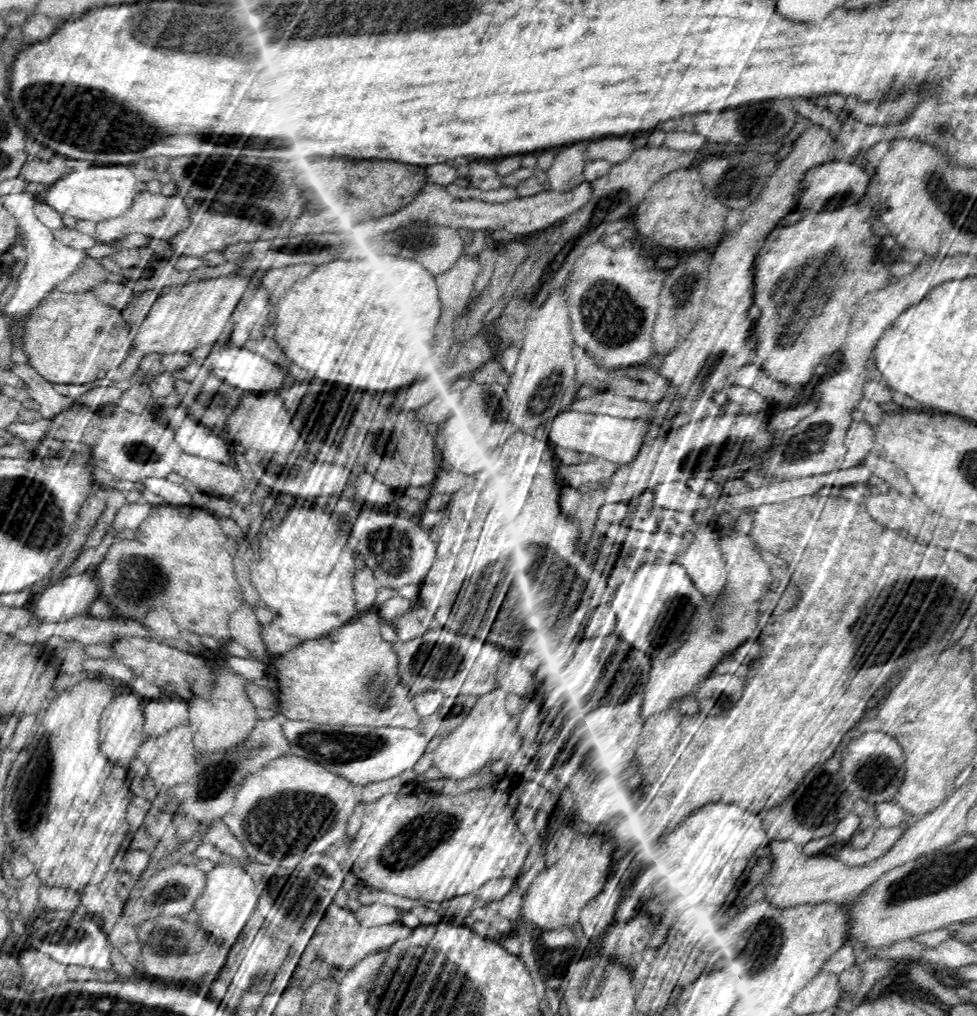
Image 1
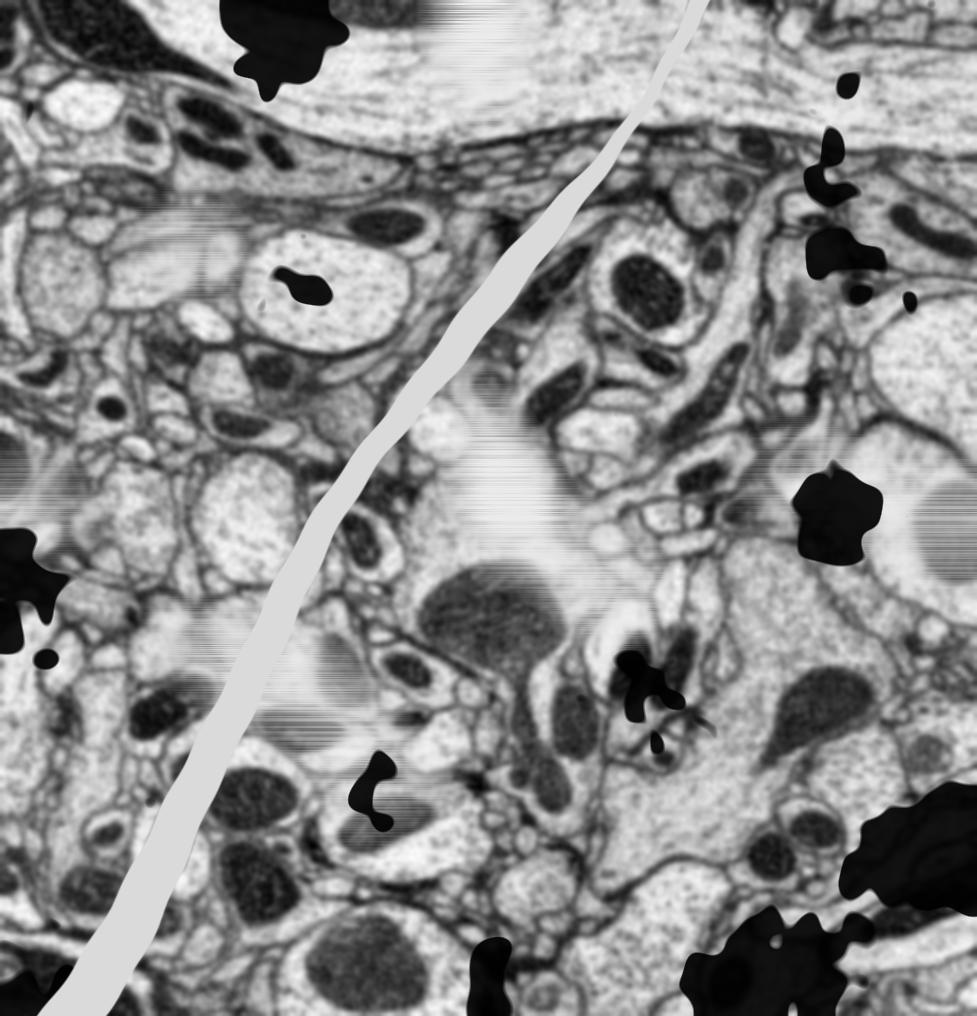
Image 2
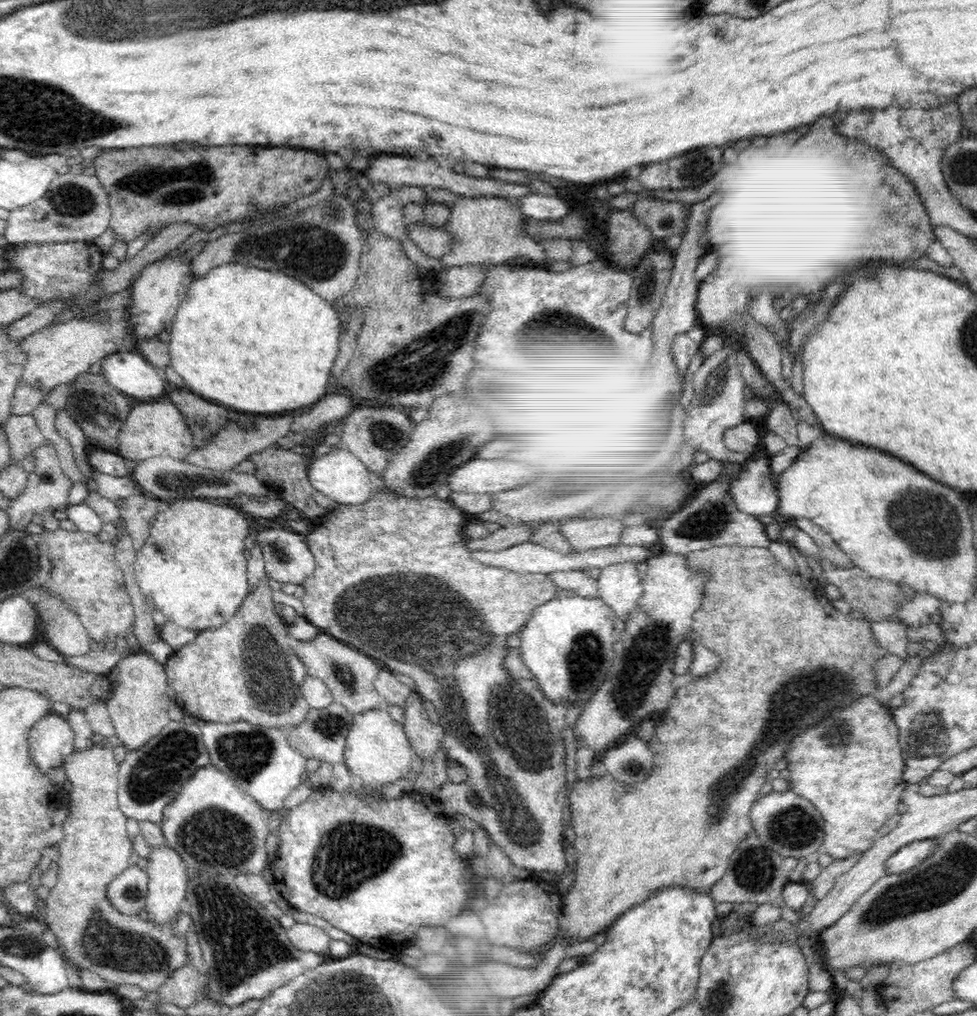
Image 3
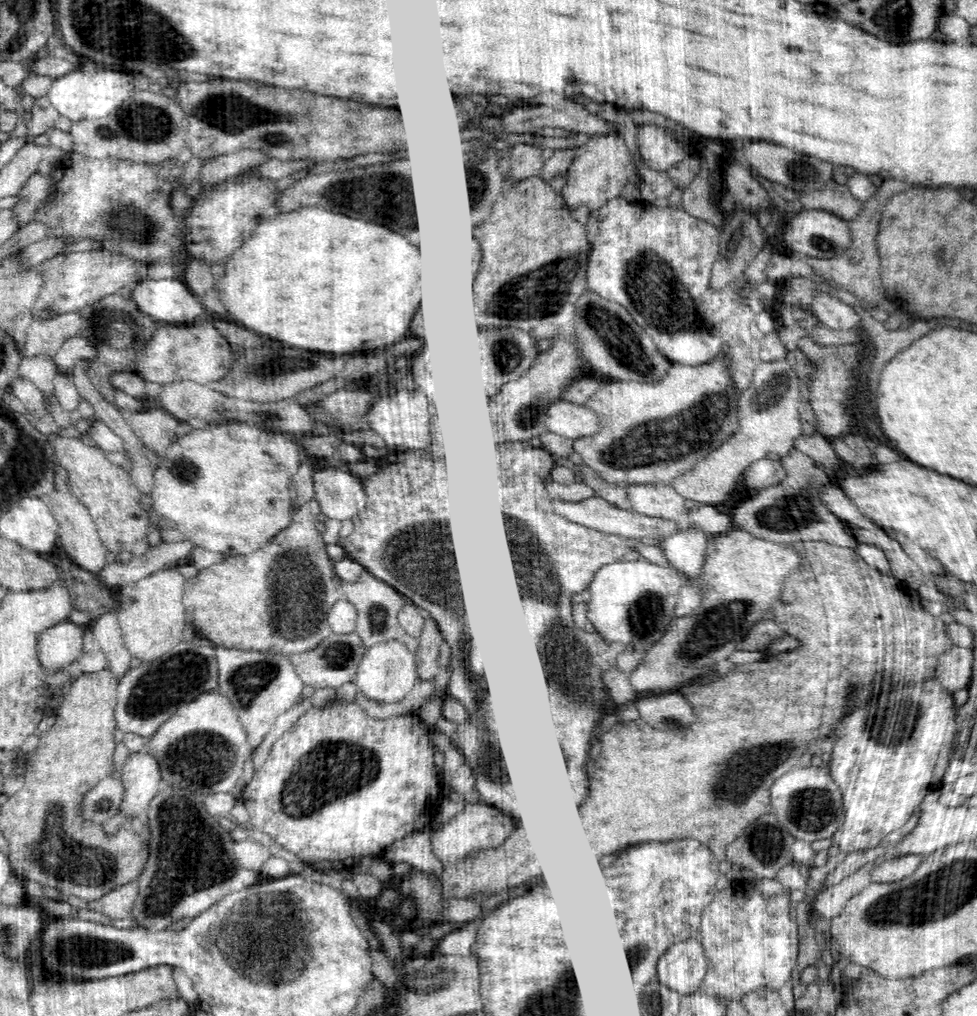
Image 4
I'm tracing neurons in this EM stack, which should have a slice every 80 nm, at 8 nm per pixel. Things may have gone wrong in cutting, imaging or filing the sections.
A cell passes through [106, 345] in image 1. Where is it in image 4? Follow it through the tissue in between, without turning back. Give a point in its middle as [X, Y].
[6, 305]

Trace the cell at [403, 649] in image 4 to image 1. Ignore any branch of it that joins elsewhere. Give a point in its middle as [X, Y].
[480, 738]

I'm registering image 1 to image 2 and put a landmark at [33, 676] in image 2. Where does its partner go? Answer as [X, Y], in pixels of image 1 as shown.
[97, 729]

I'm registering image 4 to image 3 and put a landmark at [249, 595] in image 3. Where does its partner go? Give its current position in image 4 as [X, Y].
[286, 531]

